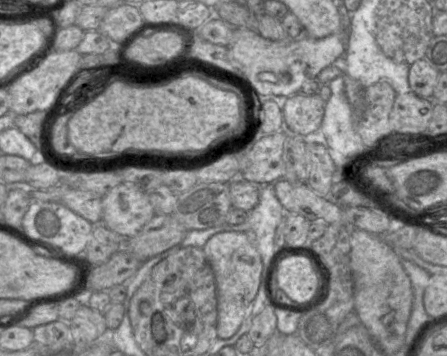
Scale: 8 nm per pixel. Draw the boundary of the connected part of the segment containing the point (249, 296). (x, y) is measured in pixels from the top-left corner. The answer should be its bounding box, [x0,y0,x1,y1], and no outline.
[202,232,265,339]

